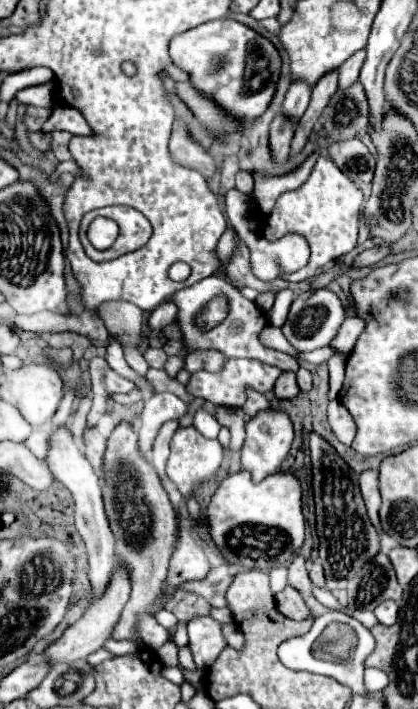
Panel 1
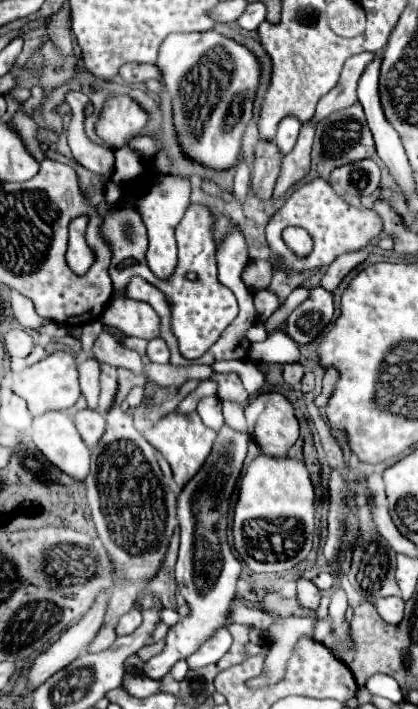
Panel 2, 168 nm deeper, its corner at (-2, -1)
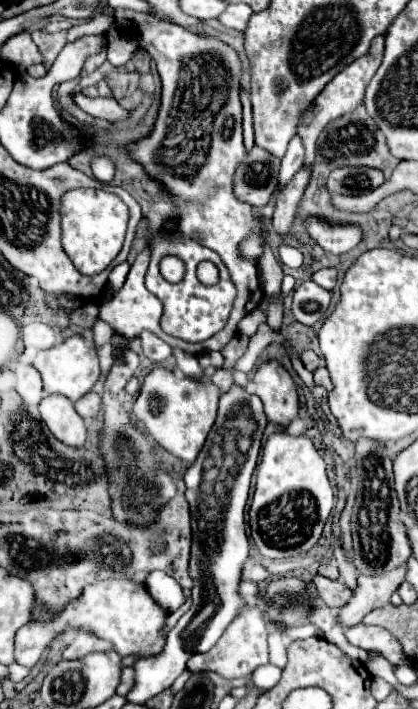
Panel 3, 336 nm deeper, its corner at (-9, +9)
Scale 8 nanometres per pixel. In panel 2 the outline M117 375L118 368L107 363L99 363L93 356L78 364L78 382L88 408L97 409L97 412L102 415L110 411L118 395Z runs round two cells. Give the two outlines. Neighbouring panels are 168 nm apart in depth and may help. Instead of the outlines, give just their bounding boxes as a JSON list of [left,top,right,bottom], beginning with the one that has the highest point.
[[78,356,100,409],[97,363,118,415]]

